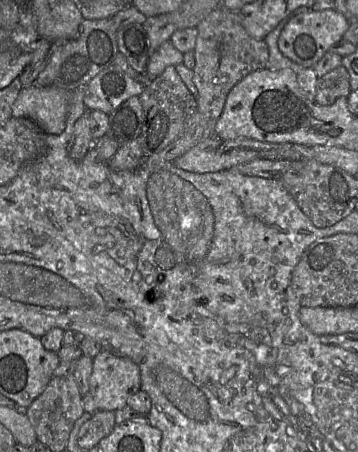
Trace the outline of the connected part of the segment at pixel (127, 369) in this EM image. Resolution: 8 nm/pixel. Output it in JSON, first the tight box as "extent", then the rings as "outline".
{"extent":[89,351,141,411],"outline":[[[101,351],[94,357],[89,393],[92,394],[99,411],[116,411],[124,408],[139,390],[141,390],[141,376],[135,362],[109,351]]]}

